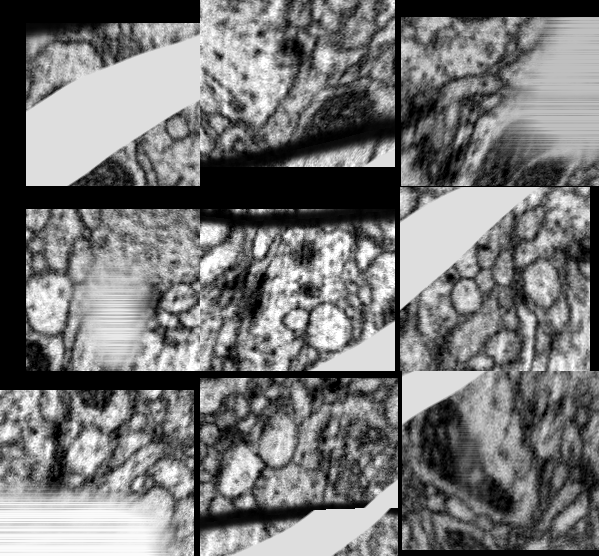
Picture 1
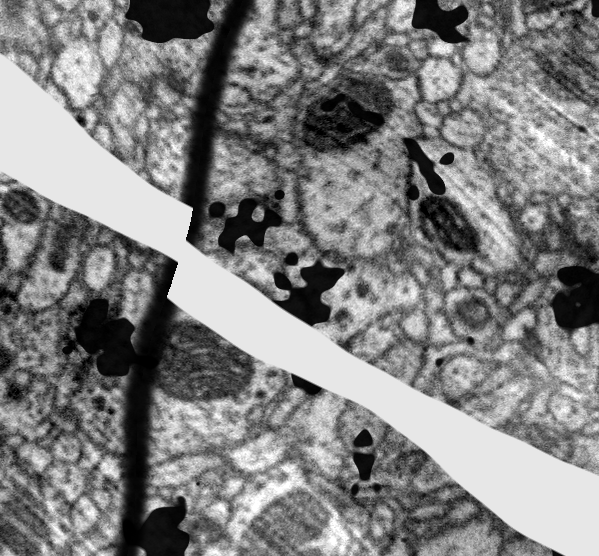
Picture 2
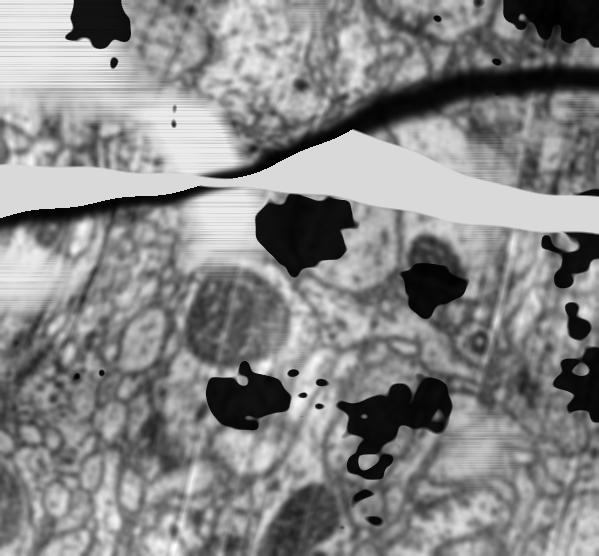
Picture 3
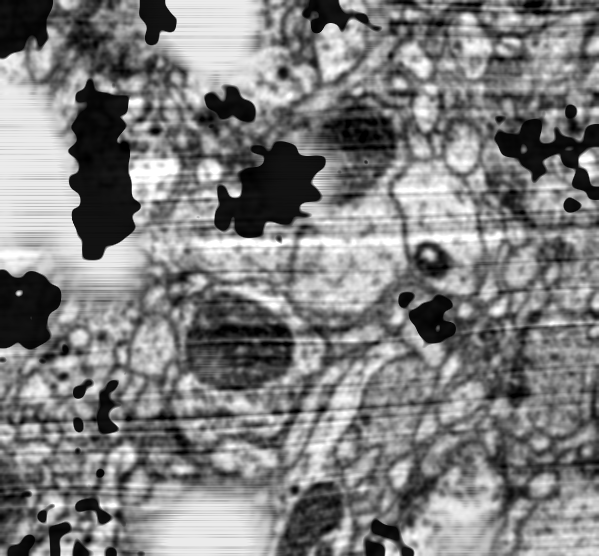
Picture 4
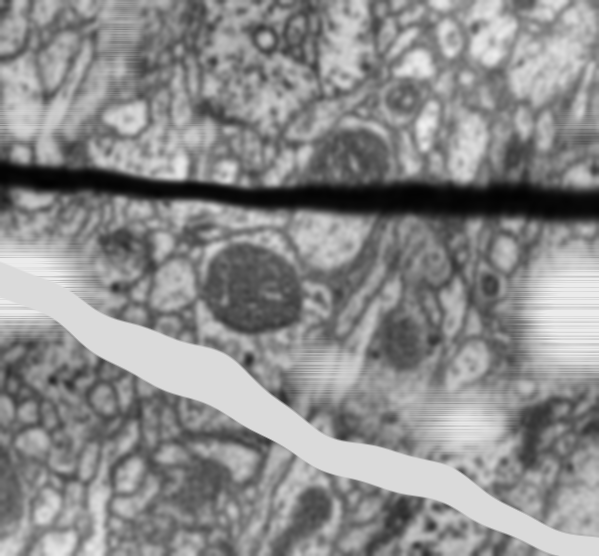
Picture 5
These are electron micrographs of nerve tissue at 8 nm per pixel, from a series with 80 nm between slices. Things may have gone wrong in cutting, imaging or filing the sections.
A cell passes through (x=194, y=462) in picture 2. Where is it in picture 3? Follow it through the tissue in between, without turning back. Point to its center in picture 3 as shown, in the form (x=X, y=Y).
(x=192, y=480)

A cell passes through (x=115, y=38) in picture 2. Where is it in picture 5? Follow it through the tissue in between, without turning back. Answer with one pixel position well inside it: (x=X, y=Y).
(x=59, y=47)

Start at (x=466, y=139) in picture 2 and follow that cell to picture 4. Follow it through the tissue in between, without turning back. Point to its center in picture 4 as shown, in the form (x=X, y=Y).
(x=463, y=145)

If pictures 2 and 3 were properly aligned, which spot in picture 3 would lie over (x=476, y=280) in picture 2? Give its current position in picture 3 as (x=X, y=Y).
(x=475, y=315)

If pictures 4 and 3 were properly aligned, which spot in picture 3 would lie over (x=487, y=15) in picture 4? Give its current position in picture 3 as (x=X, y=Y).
(x=503, y=35)

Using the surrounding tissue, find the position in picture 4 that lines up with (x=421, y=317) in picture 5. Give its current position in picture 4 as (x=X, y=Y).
(x=419, y=357)

